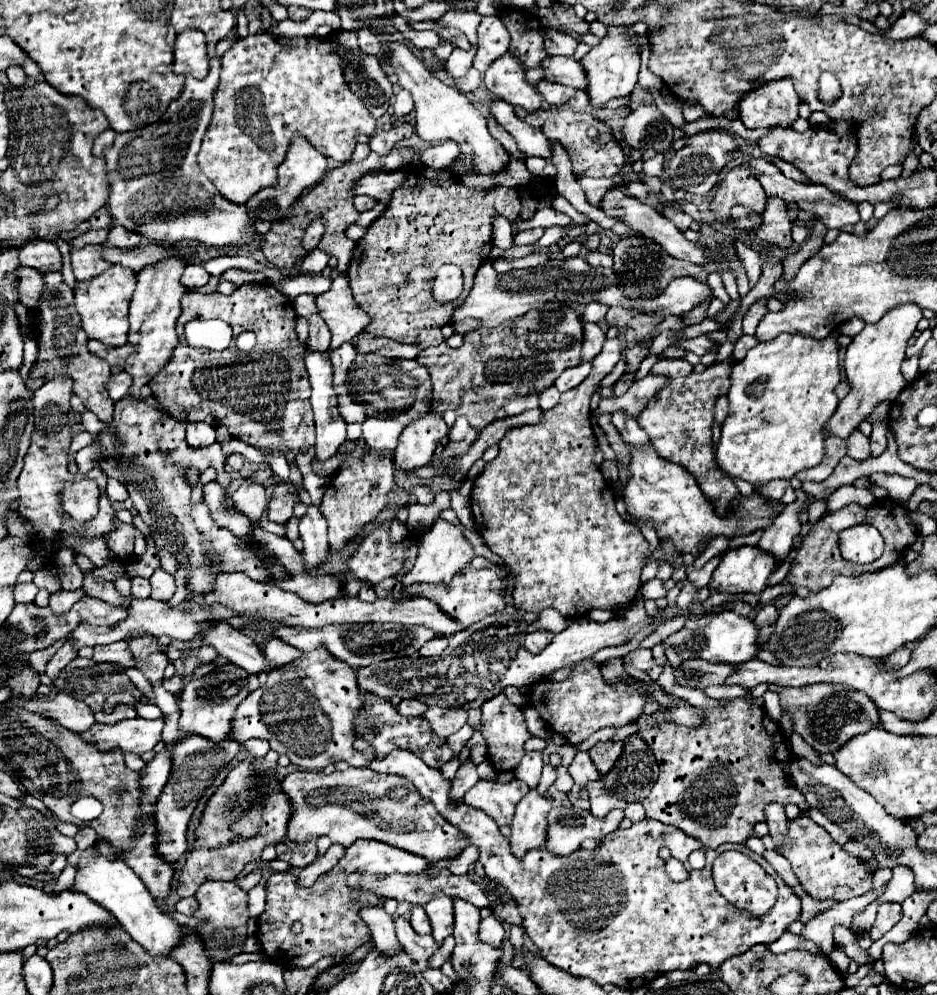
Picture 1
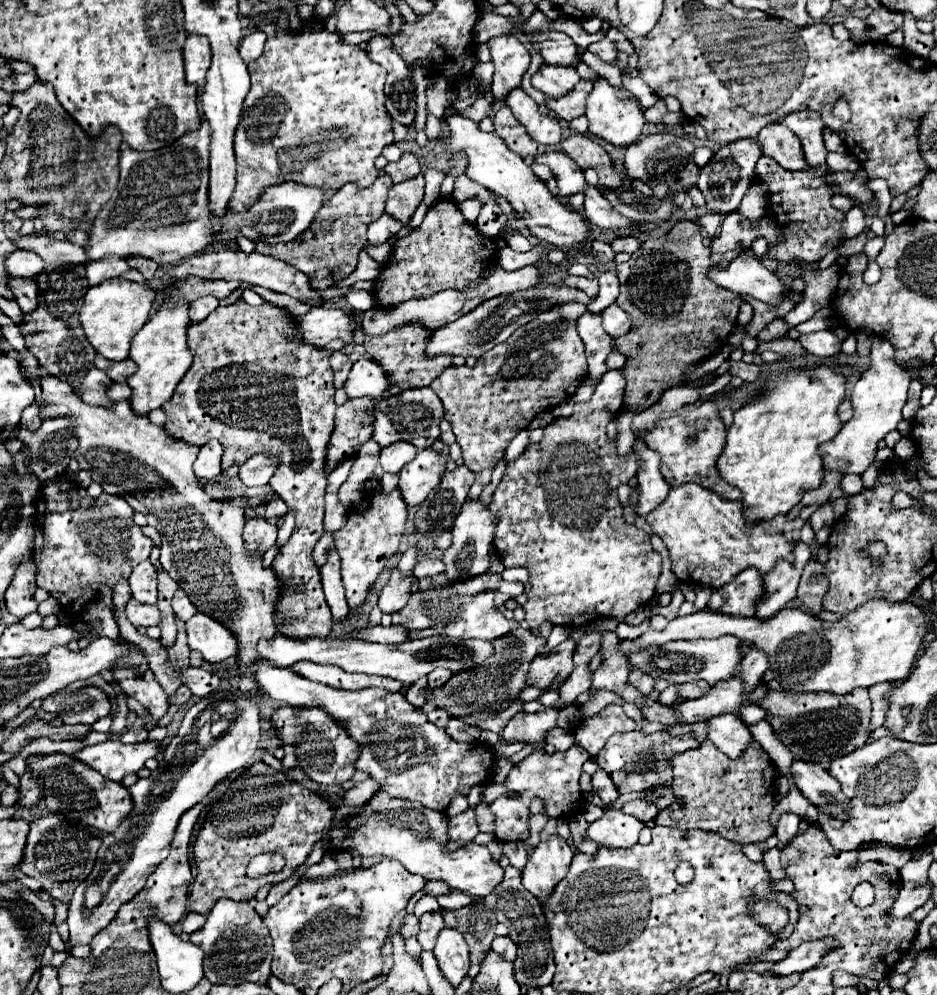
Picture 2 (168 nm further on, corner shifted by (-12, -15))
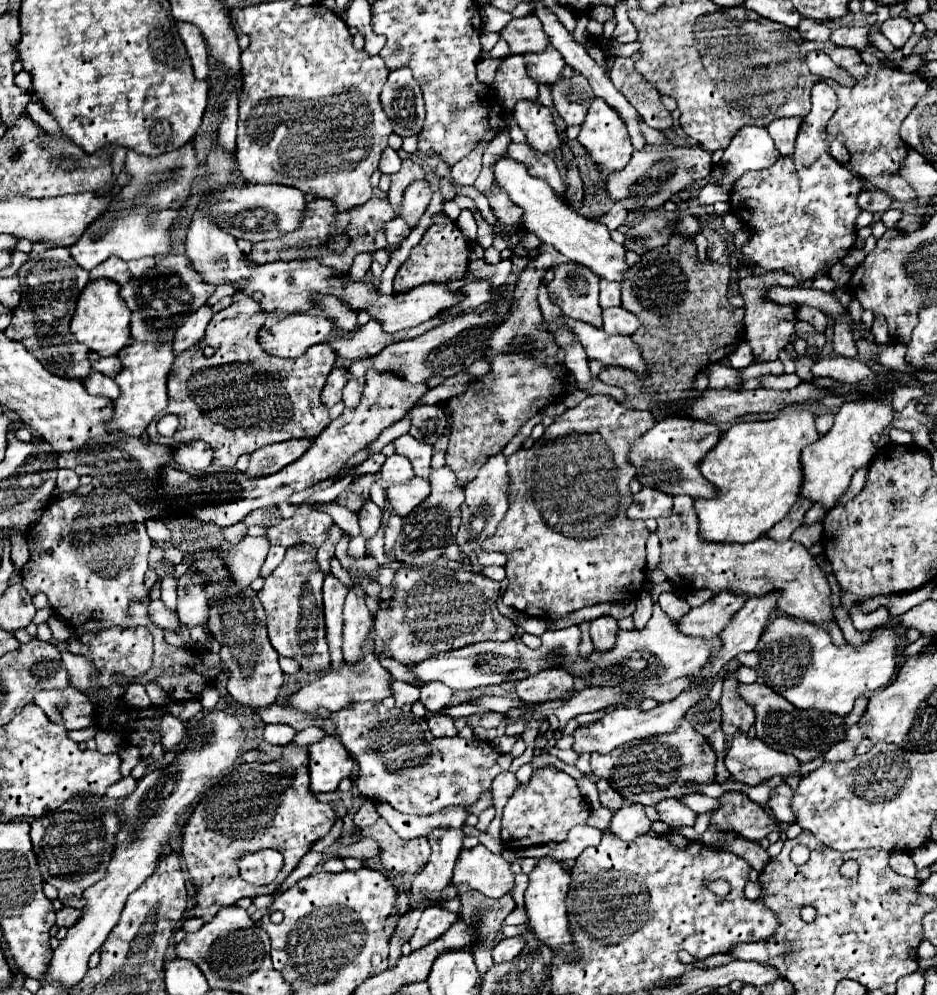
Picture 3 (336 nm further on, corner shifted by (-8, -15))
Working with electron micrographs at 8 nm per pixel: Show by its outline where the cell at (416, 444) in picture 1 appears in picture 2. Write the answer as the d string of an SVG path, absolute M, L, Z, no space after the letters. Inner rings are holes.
M432 447L418 451L418 455L410 463L406 463L404 469L400 471L398 487L400 487L404 501L408 505L420 505L428 497L428 493L440 483L442 473L446 471L446 463L448 463L448 453L444 453L444 451L434 451Z

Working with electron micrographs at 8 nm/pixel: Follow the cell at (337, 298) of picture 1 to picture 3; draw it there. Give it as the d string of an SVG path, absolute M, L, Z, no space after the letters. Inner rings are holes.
M270 313L258 333L258 341L266 353L276 357L300 357L308 347L324 343L332 331L332 323L322 315L288 315L282 321Z

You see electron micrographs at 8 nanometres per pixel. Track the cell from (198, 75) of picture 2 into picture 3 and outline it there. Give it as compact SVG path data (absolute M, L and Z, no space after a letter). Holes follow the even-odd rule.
M176 23L176 27L178 27L178 33L180 33L180 37L188 49L188 55L192 59L196 79L208 79L208 75L210 75L208 53L206 53L206 43L204 43L200 29L192 23Z

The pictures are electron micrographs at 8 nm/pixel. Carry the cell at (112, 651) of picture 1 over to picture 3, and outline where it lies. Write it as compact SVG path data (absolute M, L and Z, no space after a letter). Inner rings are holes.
M164 711L164 717L162 717L162 747L164 747L164 751L176 749L182 743L184 735L186 735L184 721L180 721L178 717Z

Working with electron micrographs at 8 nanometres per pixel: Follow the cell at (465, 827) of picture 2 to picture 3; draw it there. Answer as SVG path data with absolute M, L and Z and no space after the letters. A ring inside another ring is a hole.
M434 829L426 835L432 847L432 855L426 867L412 881L410 893L414 895L414 901L410 909L428 899L428 893L440 893L444 887L450 885L456 855L462 849L464 837L466 835L460 829Z

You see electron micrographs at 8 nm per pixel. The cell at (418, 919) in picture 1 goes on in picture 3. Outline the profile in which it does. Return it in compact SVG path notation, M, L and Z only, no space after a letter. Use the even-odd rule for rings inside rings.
M428 907L428 909L424 909L424 913L420 917L420 923L418 923L414 935L410 937L412 949L420 949L420 947L428 945L432 939L438 939L456 921L458 921L458 913L446 911L442 907Z

